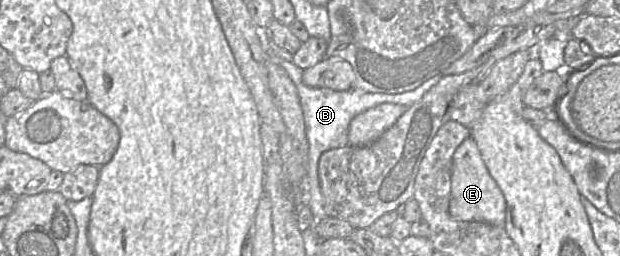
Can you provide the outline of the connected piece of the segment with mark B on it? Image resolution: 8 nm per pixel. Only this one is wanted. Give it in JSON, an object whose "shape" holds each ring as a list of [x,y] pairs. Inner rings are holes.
{"shape":[[[261,32],[260,35],[261,45],[267,55],[267,58],[269,58],[273,63],[282,67],[287,72],[298,92],[305,123],[306,137],[309,144],[307,161],[309,193],[307,193],[306,205],[310,208],[315,221],[321,220],[325,217],[328,217],[325,212],[324,200],[318,177],[318,162],[321,154],[327,150],[341,148],[348,145],[349,124],[356,115],[382,103],[399,104],[409,108],[419,101],[428,90],[436,85],[442,79],[443,74],[439,73],[431,77],[412,91],[399,94],[372,93],[365,92],[360,89],[335,91],[328,88],[309,87],[302,81],[303,69],[296,66],[293,62],[287,62],[284,59],[278,57],[274,52],[272,52],[267,41],[262,37]]]}

